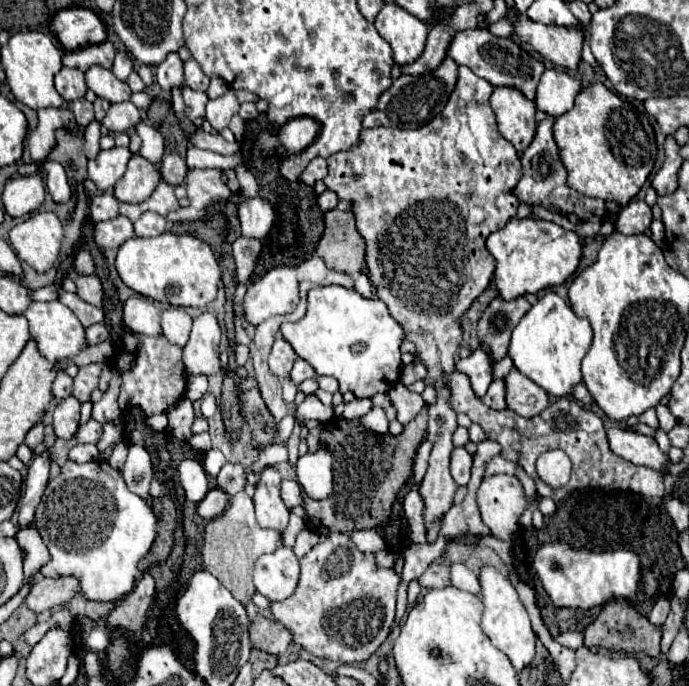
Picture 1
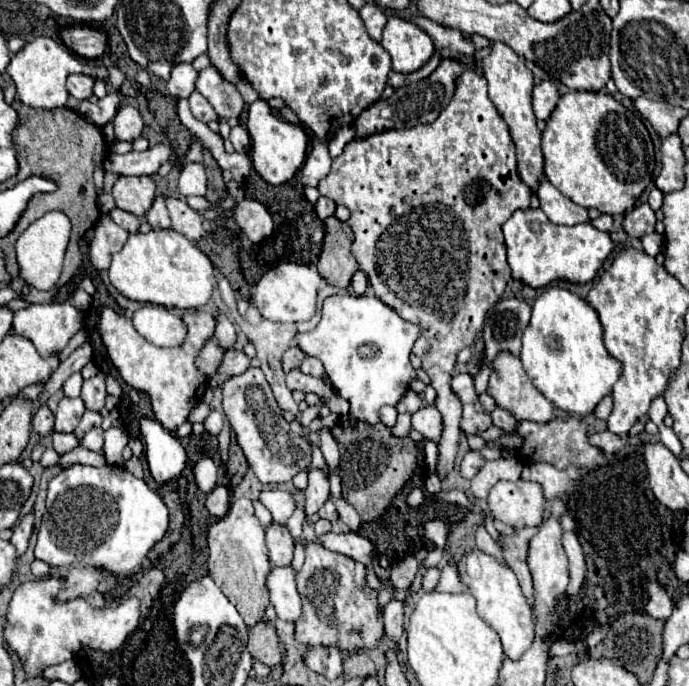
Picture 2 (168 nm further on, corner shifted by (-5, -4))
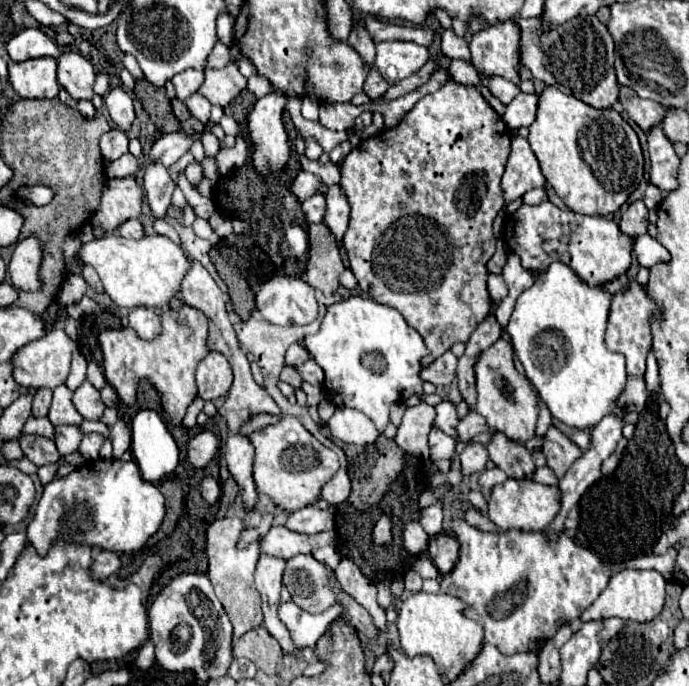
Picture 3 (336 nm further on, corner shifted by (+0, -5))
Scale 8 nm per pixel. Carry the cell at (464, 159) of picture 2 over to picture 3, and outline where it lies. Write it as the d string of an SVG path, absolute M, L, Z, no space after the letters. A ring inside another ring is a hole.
M446 82L434 94L426 94L424 98L420 98L416 102L414 110L410 110L396 128L380 132L370 138L364 138L356 148L352 148L352 152L344 158L344 162L340 166L340 174L342 174L340 186L352 208L350 226L342 240L344 248L348 252L348 258L350 258L350 270L354 272L362 292L366 292L376 302L386 302L388 306L394 306L406 318L406 322L422 334L424 344L432 356L432 358L426 358L426 366L432 364L438 356L442 356L446 350L450 350L452 344L466 342L470 338L470 334L474 332L474 326L478 326L478 322L482 322L482 318L486 318L486 314L490 314L492 304L490 304L490 296L486 290L486 278L488 278L486 262L496 252L496 238L492 234L492 222L506 204L502 198L502 192L500 192L500 178L504 174L508 154L510 154L508 128L502 122L502 118L488 106L484 96L476 88L468 88L468 86L462 86L456 82Z

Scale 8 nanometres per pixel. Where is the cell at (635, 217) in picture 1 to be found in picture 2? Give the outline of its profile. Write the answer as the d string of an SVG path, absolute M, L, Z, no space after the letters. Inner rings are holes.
M649 203L637 205L631 213L623 219L623 229L629 237L643 237L647 233L655 231L655 213L649 207Z

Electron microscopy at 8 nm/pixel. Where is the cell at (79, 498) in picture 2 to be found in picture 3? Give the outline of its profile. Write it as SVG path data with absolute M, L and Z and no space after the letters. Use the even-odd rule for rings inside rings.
M116 458L94 460L74 470L74 474L44 486L34 520L28 524L28 542L40 556L48 552L56 538L134 554L158 532L164 514L166 506L162 492L142 478L136 462ZM76 516L80 518L80 524L76 522Z

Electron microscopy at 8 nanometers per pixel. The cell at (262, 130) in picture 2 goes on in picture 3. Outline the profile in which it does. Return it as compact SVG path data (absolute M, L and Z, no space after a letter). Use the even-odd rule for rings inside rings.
M268 94L260 98L248 116L249 139L254 144L252 162L260 174L280 172L290 156L288 136L282 124L286 94Z

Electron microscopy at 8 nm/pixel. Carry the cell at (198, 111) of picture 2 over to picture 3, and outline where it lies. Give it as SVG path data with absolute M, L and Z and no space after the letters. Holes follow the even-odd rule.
M202 94L190 96L190 98L186 100L186 106L188 106L190 114L192 114L194 118L198 118L200 122L206 122L206 120L210 118L210 108L212 108L212 104L210 104Z

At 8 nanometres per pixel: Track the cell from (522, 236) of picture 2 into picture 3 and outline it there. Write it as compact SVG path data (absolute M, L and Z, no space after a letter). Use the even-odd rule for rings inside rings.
M548 198L542 200L538 206L520 206L508 220L506 224L506 242L510 246L510 250L514 254L520 256L522 266L530 272L538 272L538 270L546 270L546 266L554 260L566 262L584 282L590 282L590 286L594 284L608 284L614 278L626 274L626 270L630 268L630 260L632 260L632 246L634 246L634 238L626 236L620 232L618 224L614 220L606 220L604 216L582 216L576 214L572 210L562 210L556 204L552 204Z

